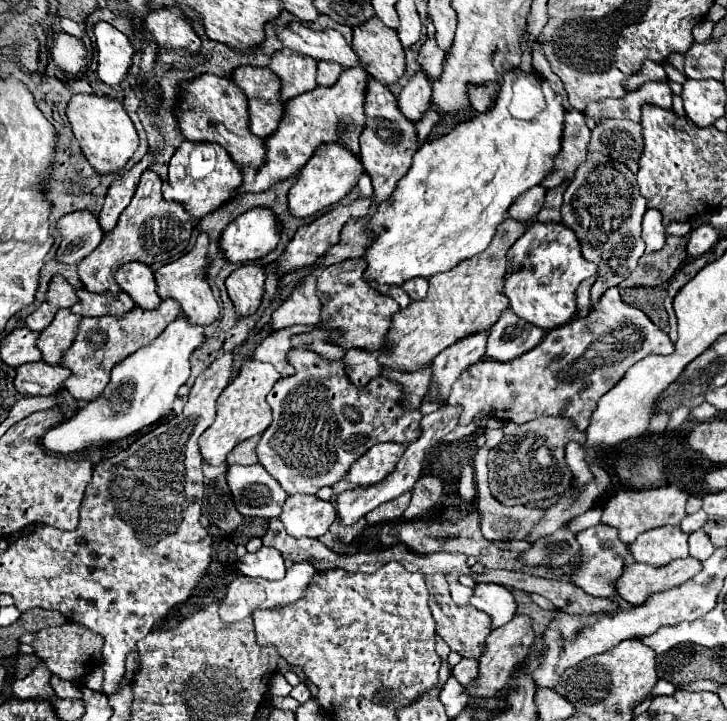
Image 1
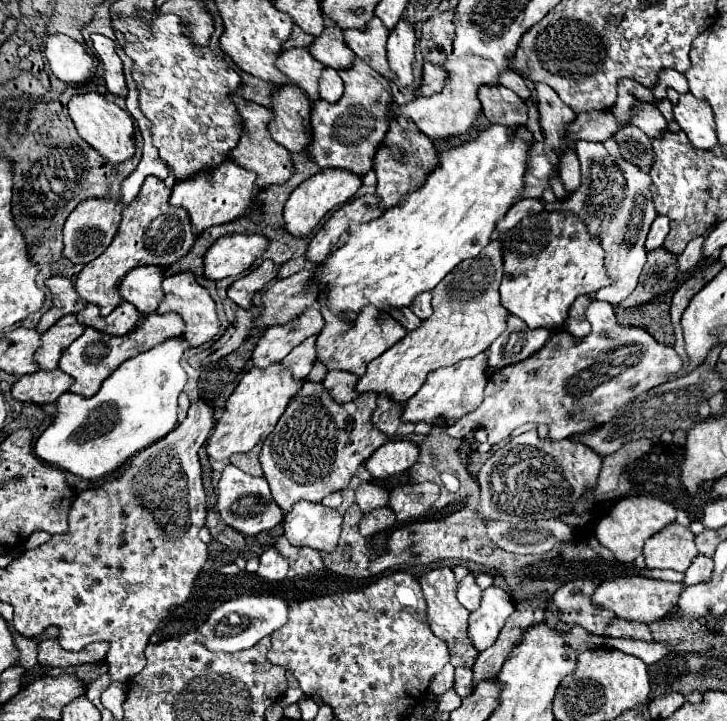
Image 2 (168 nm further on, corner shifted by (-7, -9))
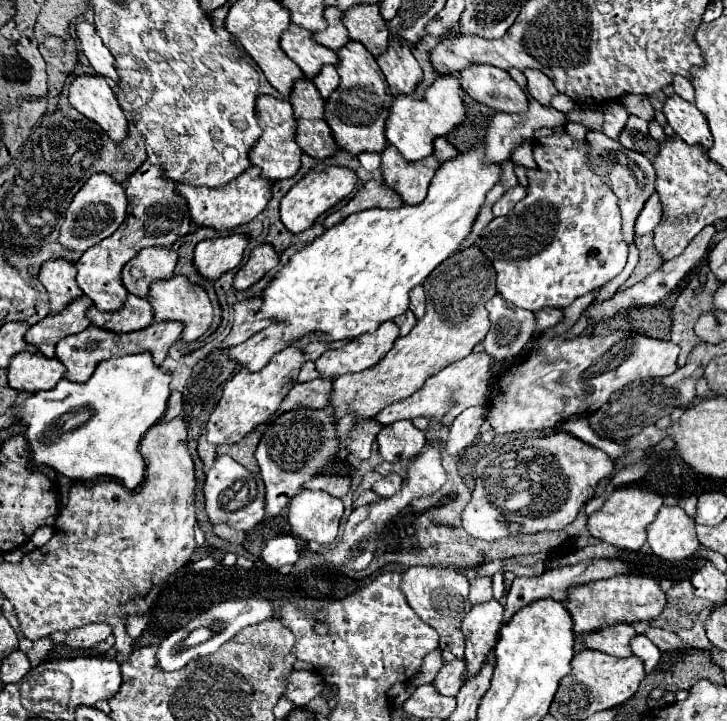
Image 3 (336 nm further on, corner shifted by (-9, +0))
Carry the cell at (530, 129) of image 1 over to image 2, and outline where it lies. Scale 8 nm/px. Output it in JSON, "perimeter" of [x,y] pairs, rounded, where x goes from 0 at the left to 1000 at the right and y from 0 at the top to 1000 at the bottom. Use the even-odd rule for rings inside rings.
{"perimeter":[[[677,173],[663,182],[655,196],[605,212],[605,229],[589,243],[580,262],[556,276],[553,287],[531,290],[528,298],[514,307],[484,312],[479,323],[468,329],[465,343],[451,351],[432,376],[432,390],[443,395],[440,406],[451,406],[451,429],[476,445],[487,445],[503,423],[514,423],[525,434],[564,426],[572,409],[594,404],[633,362],[655,356],[674,337],[682,307],[696,298],[718,268],[729,198],[702,190],[707,190],[707,179]]]}

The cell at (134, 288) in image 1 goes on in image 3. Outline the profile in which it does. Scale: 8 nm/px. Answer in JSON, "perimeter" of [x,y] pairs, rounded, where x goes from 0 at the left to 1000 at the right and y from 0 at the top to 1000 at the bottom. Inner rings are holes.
{"perimeter":[[[198,344],[168,372],[168,391],[184,411],[201,413],[206,394],[239,380],[245,352],[234,344]]]}

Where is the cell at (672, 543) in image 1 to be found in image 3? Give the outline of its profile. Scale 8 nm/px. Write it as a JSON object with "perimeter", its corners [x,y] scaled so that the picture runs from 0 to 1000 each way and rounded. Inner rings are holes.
{"perimeter":[[[913,702],[891,730],[891,755],[911,777],[949,774],[960,760],[955,721],[935,702]]]}

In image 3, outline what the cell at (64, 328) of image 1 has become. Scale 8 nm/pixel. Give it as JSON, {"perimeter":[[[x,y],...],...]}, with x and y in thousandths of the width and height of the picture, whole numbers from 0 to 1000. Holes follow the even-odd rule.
{"perimeter":[[[110,411],[99,416],[99,422],[94,422],[85,433],[74,438],[66,436],[61,444],[41,452],[41,458],[36,460],[36,474],[47,477],[61,494],[72,497],[83,469],[113,460],[116,455],[124,452],[124,444],[118,438],[121,424],[127,424],[127,416],[121,411]]]}

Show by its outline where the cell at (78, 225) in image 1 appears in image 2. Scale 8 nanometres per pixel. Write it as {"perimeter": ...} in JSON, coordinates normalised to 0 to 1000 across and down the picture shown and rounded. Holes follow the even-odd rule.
{"perimeter":[[[129,273],[113,279],[113,284],[105,284],[102,295],[96,295],[88,312],[88,354],[99,365],[113,365],[113,368],[140,354],[162,320],[168,290],[171,290],[168,279],[151,279],[149,273]]]}

